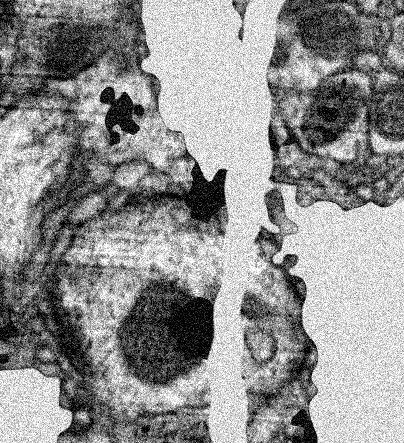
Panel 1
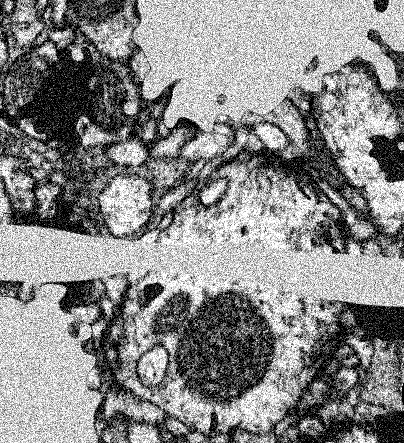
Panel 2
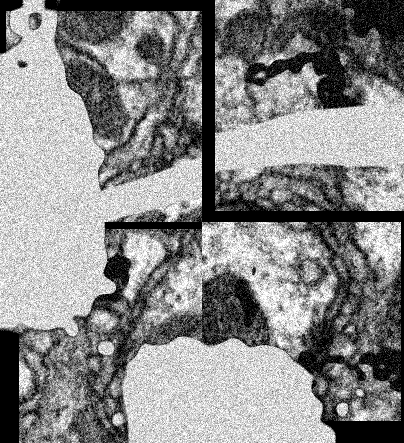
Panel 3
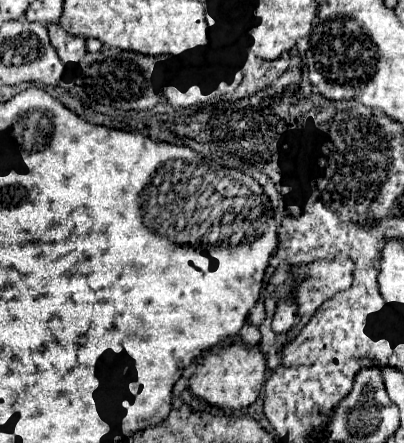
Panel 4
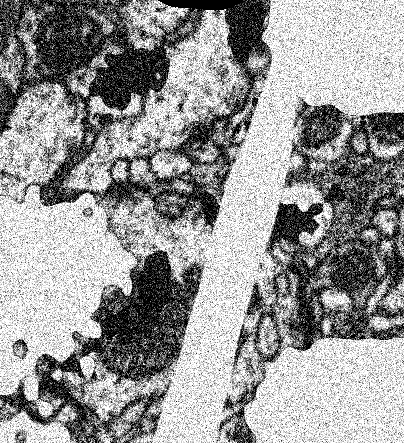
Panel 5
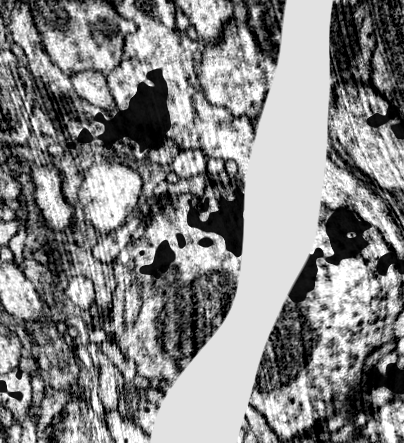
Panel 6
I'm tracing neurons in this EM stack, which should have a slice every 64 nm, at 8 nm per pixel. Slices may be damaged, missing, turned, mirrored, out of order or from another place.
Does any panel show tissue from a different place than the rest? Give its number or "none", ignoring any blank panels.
4

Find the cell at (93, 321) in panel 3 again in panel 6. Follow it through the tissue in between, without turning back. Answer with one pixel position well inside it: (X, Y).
(81, 291)

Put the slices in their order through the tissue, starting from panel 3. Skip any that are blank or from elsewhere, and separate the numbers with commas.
3, 1, 2, 5, 6

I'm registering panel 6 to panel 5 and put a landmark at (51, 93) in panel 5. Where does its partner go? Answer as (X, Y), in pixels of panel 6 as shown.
(354, 102)

